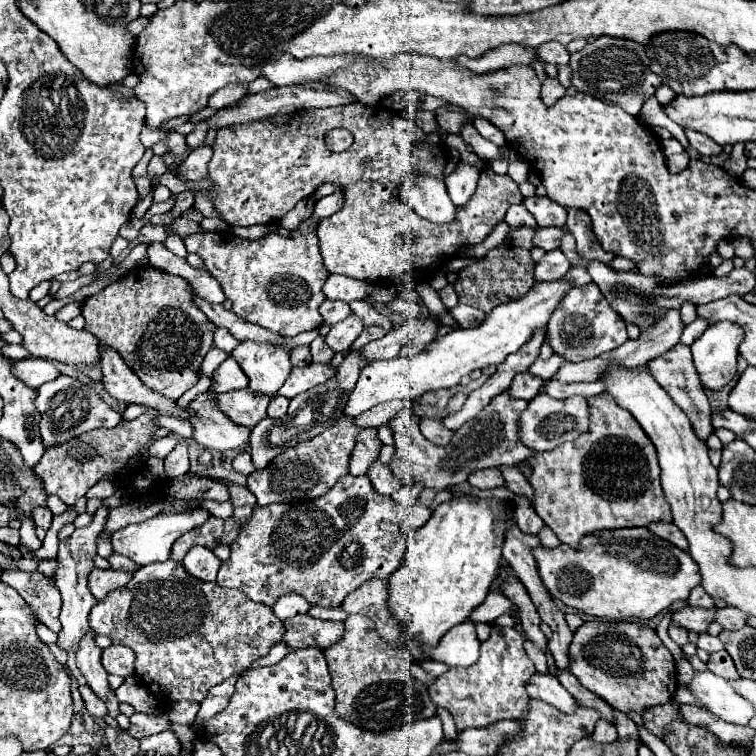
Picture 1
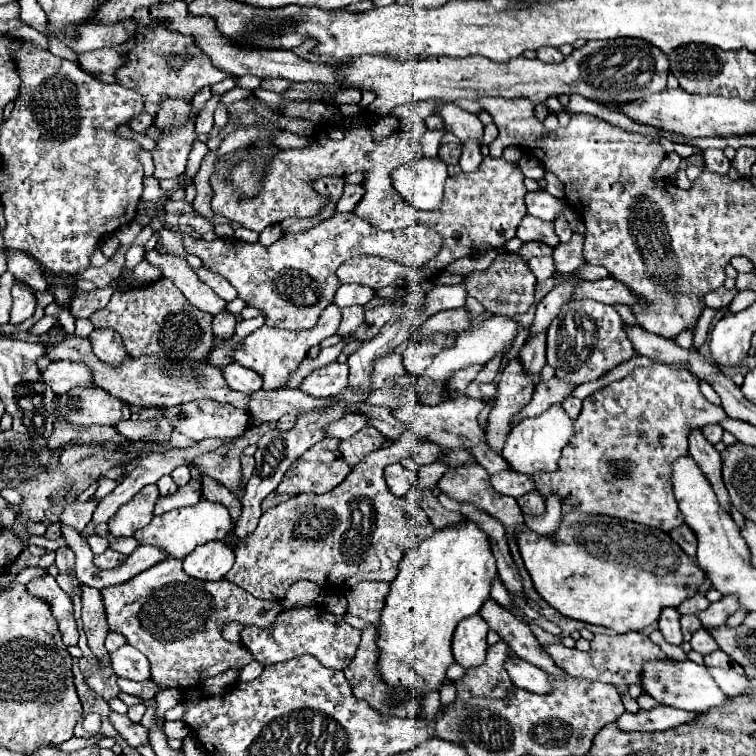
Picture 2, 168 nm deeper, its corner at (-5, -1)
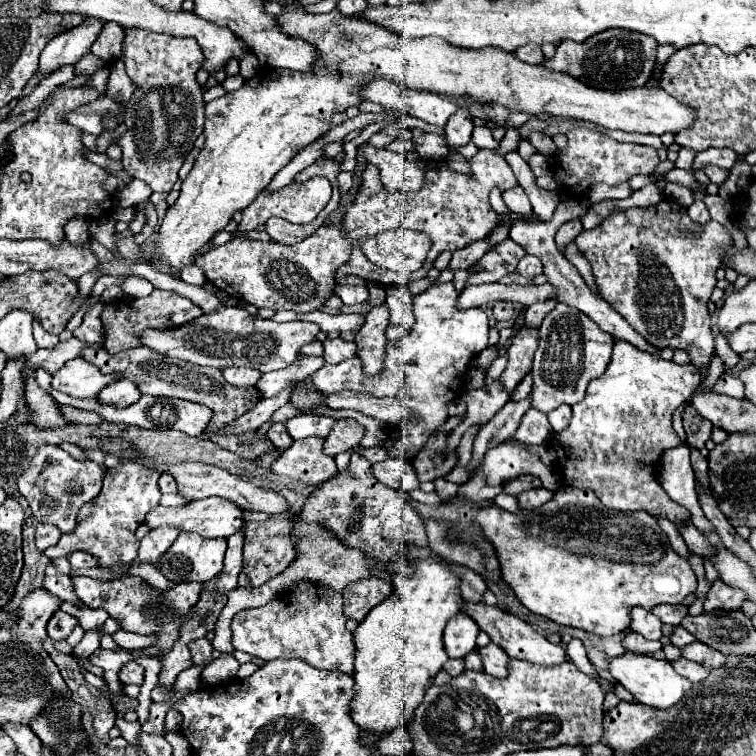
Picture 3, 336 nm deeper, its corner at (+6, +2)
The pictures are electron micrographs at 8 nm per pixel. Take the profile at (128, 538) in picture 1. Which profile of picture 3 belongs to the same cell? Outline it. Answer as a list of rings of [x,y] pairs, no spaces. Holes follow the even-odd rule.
[[[207,497],[207,499],[199,499],[199,501],[189,501],[183,507],[163,507],[157,505],[155,509],[151,509],[145,517],[145,525],[149,529],[157,529],[157,527],[175,527],[181,533],[197,533],[201,537],[229,537],[233,533],[237,533],[237,529],[241,529],[243,525],[243,513],[237,505],[233,505],[231,501],[225,501],[221,497]]]

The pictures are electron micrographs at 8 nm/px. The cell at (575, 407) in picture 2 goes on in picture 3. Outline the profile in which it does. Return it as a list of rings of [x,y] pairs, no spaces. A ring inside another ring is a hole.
[[[559,405],[557,409],[553,409],[549,415],[549,423],[553,427],[553,431],[561,431],[569,425],[569,417],[571,417],[571,407],[569,405]]]

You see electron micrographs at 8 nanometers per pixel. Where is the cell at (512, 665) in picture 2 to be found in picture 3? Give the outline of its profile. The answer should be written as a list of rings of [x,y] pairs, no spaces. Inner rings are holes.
[[[489,643],[487,647],[479,649],[483,665],[485,665],[485,673],[493,675],[493,677],[507,677],[507,665],[509,665],[509,655],[495,643]]]

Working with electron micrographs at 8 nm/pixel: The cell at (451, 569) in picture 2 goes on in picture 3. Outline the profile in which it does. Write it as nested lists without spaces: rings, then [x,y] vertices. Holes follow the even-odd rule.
[[[435,557],[411,561],[413,575],[393,575],[393,589],[355,629],[355,701],[351,717],[365,733],[385,733],[403,727],[413,717],[425,691],[449,659],[443,649],[443,629],[461,611],[461,577],[449,563]]]

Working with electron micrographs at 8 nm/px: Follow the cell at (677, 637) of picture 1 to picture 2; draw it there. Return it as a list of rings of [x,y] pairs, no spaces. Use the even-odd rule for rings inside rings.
[[[664,608],[658,618],[658,628],[666,642],[670,644],[682,644],[682,632],[680,632],[680,614],[676,608]]]

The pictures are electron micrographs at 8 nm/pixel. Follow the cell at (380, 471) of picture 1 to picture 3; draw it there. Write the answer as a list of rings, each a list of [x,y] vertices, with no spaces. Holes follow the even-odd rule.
[[[387,459],[387,461],[381,461],[381,463],[375,463],[373,465],[373,473],[375,473],[375,479],[387,487],[393,487],[393,489],[401,489],[401,491],[413,491],[419,487],[419,481],[417,481],[417,475],[415,475],[415,469],[411,465],[411,461],[407,459]]]

